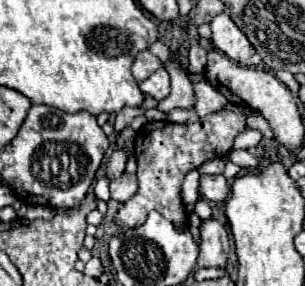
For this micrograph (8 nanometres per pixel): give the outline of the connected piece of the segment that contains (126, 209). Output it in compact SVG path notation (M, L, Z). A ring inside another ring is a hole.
M232 107L204 115L188 125L176 125L170 121L146 123L136 133L136 161L138 167L142 167L138 169L138 191L118 209L116 225L122 229L140 227L150 211L158 211L176 227L184 227L188 221L188 211L180 197L180 185L186 173L184 167L200 167L204 161L228 155L236 135L246 129L246 117Z

